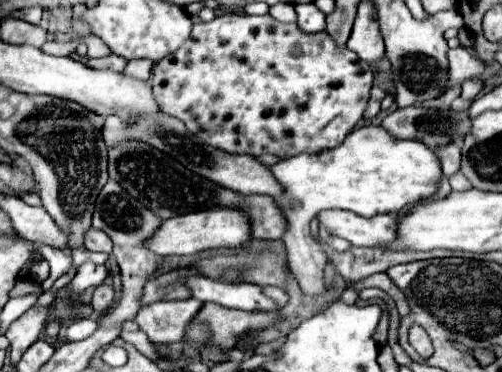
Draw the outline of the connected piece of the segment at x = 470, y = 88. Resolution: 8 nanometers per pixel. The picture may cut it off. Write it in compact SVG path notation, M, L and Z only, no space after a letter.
M469 79L463 83L463 99L475 99L479 95L479 91L483 89L483 79Z

